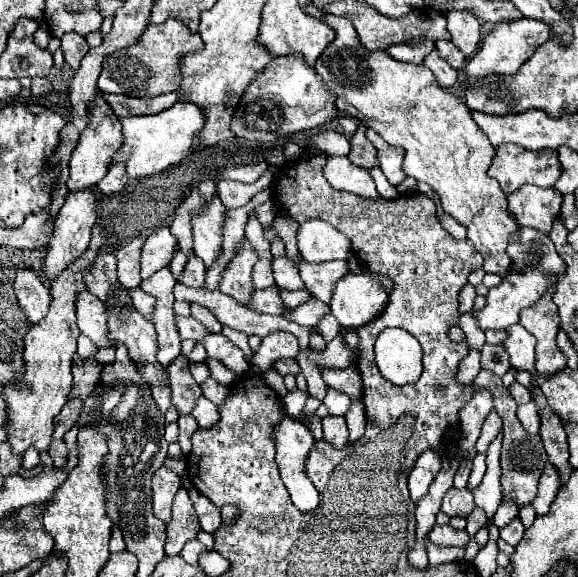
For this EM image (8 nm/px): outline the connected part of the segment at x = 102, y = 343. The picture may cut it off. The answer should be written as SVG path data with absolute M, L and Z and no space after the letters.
M89 291L77 293L77 329L87 335L97 347L109 347L107 341L107 315L105 305Z

